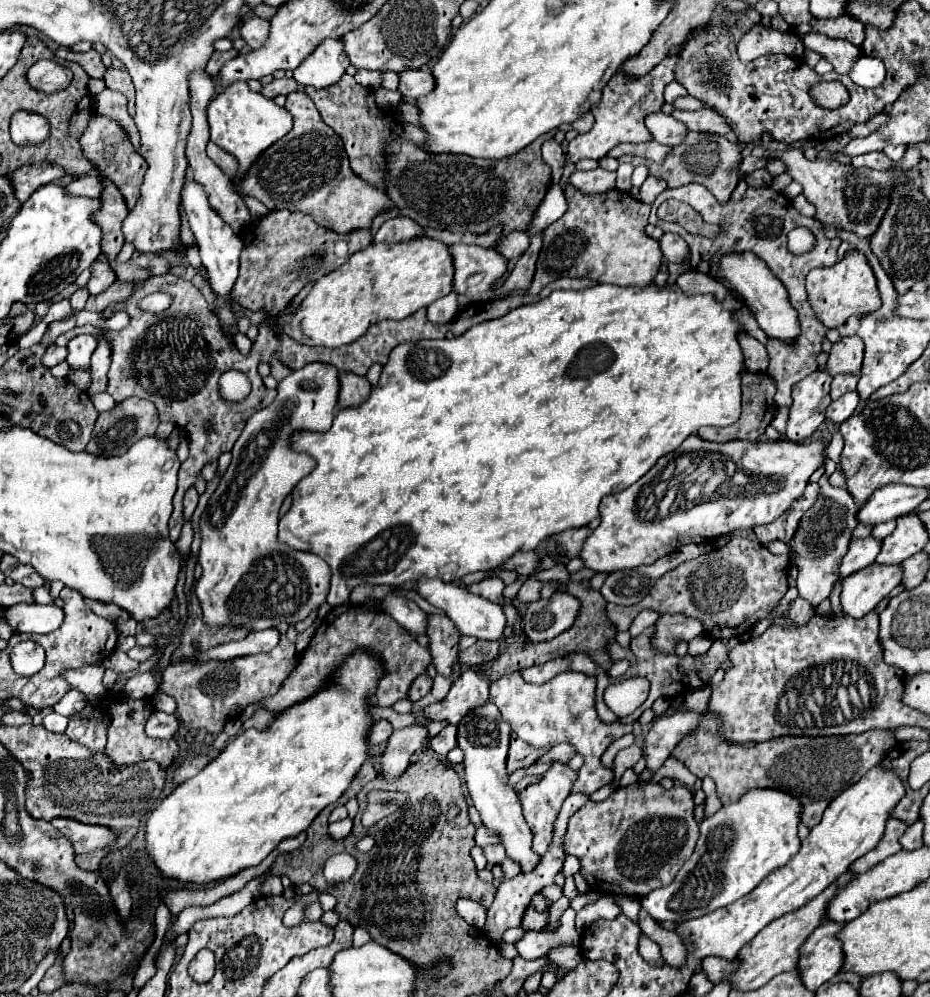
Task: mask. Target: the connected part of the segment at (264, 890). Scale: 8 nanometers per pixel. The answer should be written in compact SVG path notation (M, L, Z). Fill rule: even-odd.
M269 877L261 885L261 896L279 896L283 893L280 877Z

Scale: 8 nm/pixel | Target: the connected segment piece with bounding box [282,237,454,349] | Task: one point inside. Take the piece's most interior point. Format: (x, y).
(386, 280)

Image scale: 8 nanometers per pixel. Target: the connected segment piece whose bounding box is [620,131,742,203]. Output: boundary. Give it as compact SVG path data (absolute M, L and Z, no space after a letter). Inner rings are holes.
M688 131L686 141L682 141L682 145L672 147L670 157L666 157L664 163L652 163L646 161L642 157L630 157L624 155L620 157L620 161L630 161L634 165L646 165L650 175L658 175L662 179L666 179L668 187L682 187L688 183L700 183L704 185L720 203L726 203L732 195L732 191L736 189L738 181L740 181L740 173L738 173L738 161L742 161L742 149L738 149L736 141L730 141L726 137L718 137L716 133L694 133Z

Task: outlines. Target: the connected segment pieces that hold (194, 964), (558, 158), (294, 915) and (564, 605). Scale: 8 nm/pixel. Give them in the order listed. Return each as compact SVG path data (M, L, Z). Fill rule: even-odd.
M200 949L190 961L188 973L194 981L210 981L210 977L214 975L214 953L208 949Z
M548 139L542 145L542 159L550 165L552 169L552 183L558 183L562 177L562 167L564 167L564 151L558 141Z
M313 890L311 893L297 898L295 904L287 910L286 914L283 917L284 925L286 925L287 927L293 927L300 924L300 921L302 921L303 910L306 906L306 903L309 904L317 901L317 893L318 891Z
M556 591L550 599L538 599L528 605L522 621L524 633L532 641L546 641L570 629L580 613L580 601L564 591Z

